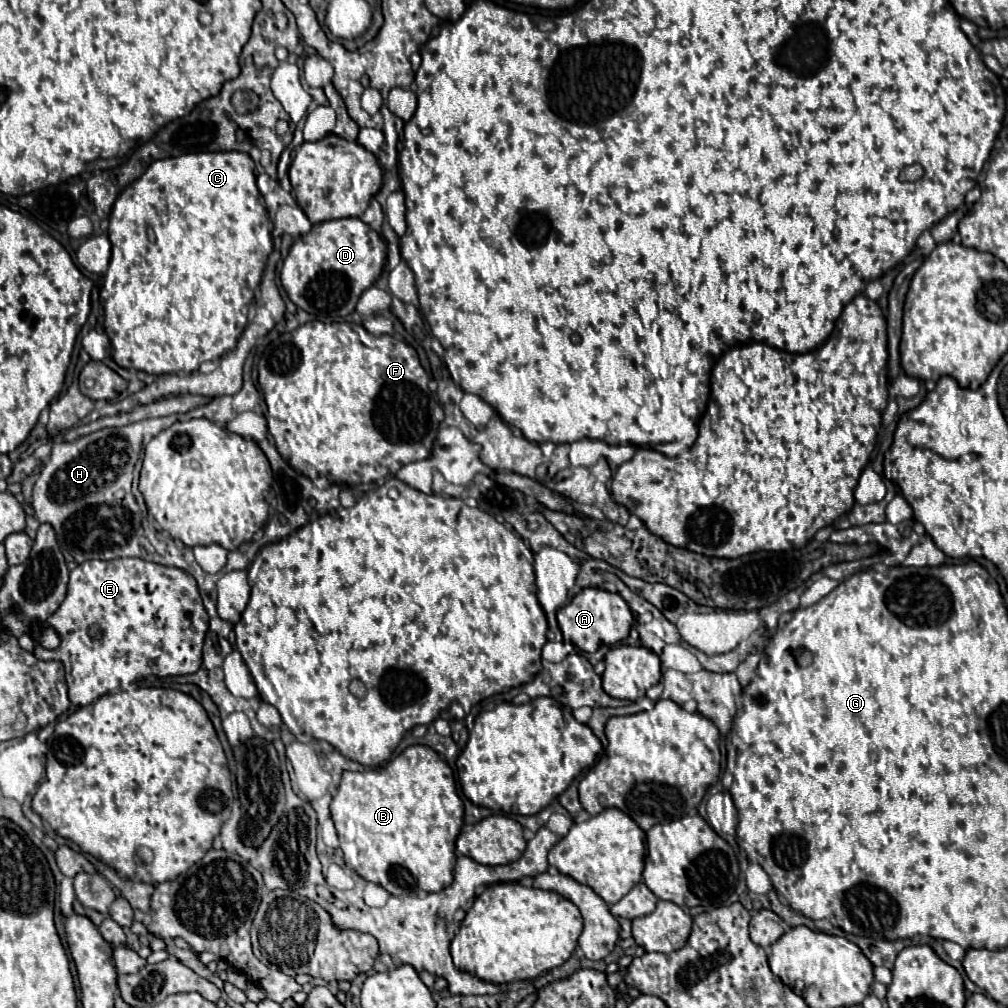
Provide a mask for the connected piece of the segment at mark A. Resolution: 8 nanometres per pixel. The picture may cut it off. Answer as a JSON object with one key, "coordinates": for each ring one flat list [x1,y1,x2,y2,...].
{"coordinates":[[585,588,557,612,557,622,565,642,575,644,583,652,595,652,603,644,613,646,627,638,634,623,634,616,619,594,611,594,603,588]]}

